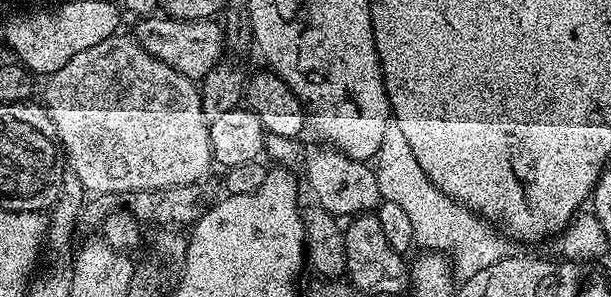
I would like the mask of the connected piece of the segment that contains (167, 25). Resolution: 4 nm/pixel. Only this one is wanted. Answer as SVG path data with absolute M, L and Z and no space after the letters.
M143 16L138 19L139 22L133 31L133 37L139 46L157 60L169 64L181 76L192 80L201 80L209 71L218 66L225 53L225 43L223 27L218 21L206 18L196 22L186 22L160 16L160 18L151 18L155 16Z

